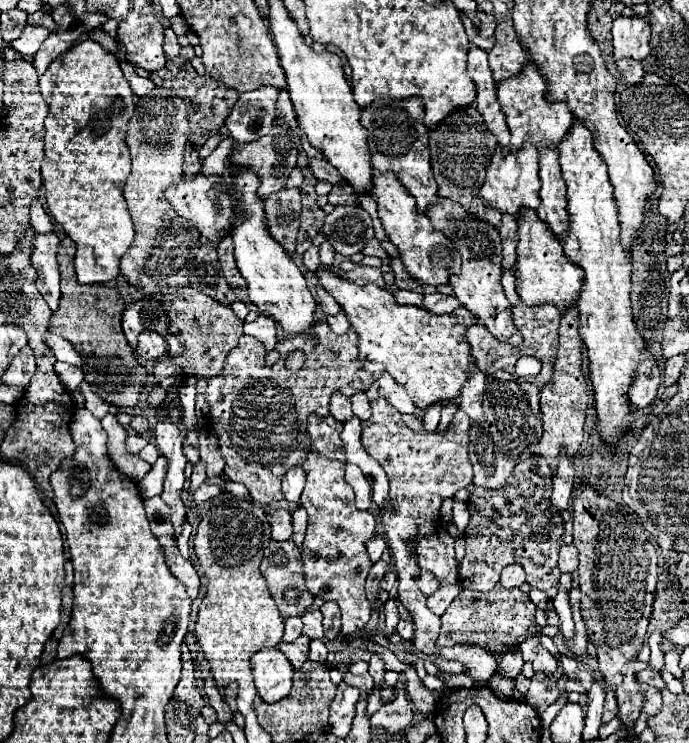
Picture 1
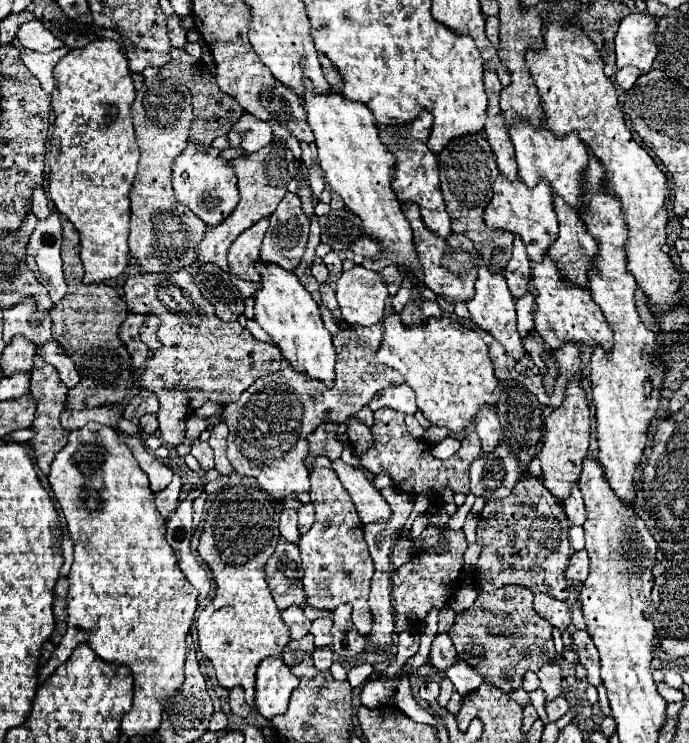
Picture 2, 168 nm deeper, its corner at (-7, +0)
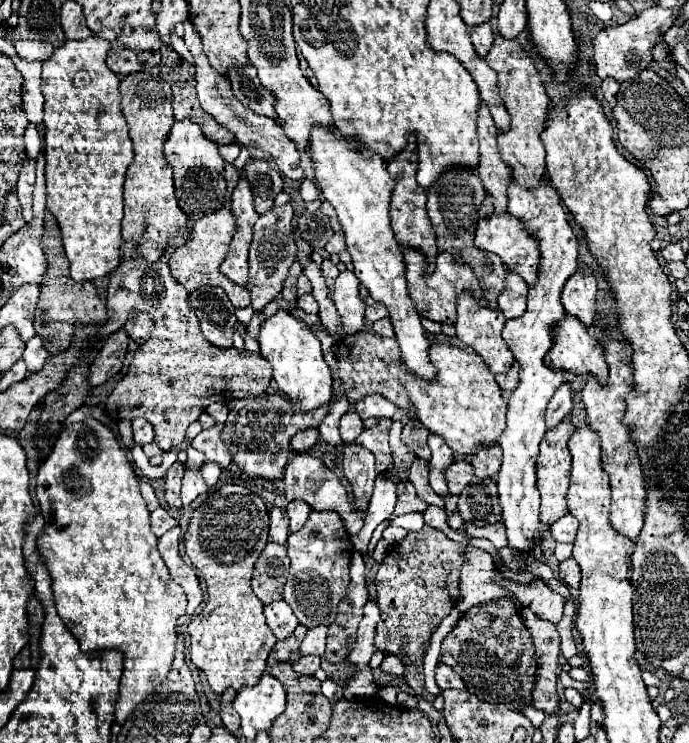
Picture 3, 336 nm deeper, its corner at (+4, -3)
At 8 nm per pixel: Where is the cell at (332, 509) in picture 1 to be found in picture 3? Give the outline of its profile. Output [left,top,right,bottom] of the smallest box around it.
[284,510,352,628]

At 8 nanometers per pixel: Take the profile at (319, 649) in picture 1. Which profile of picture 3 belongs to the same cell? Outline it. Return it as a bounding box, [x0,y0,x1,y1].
[292,656,322,676]

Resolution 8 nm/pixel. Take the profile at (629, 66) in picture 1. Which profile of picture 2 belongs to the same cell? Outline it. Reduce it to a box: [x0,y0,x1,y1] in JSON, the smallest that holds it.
[615,67,639,91]

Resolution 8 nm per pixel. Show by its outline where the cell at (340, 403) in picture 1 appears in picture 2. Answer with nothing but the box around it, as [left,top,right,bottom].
[347,417,375,457]

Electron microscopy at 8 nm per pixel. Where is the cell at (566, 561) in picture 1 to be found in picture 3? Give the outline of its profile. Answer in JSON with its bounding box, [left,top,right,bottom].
[558,558,580,590]

